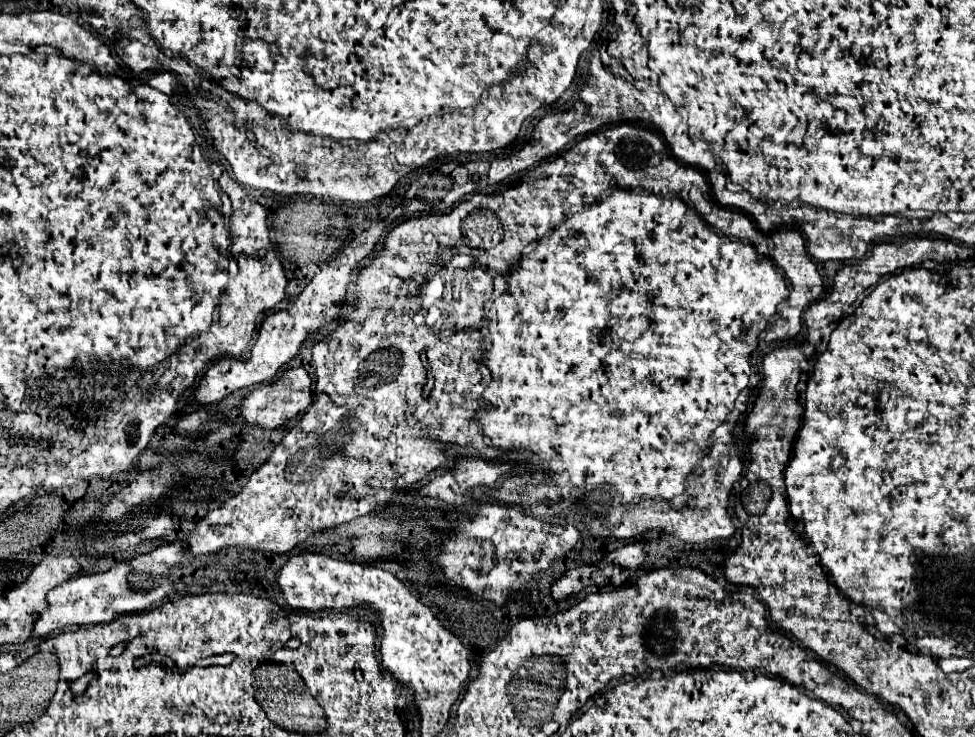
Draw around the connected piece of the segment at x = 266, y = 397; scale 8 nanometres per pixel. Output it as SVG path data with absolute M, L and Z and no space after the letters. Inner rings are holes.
M293 367L293 369L283 371L277 381L255 387L241 403L241 417L251 425L275 429L289 423L293 417L297 417L303 409L311 405L311 401L313 401L313 391L311 391L309 373L303 367Z

